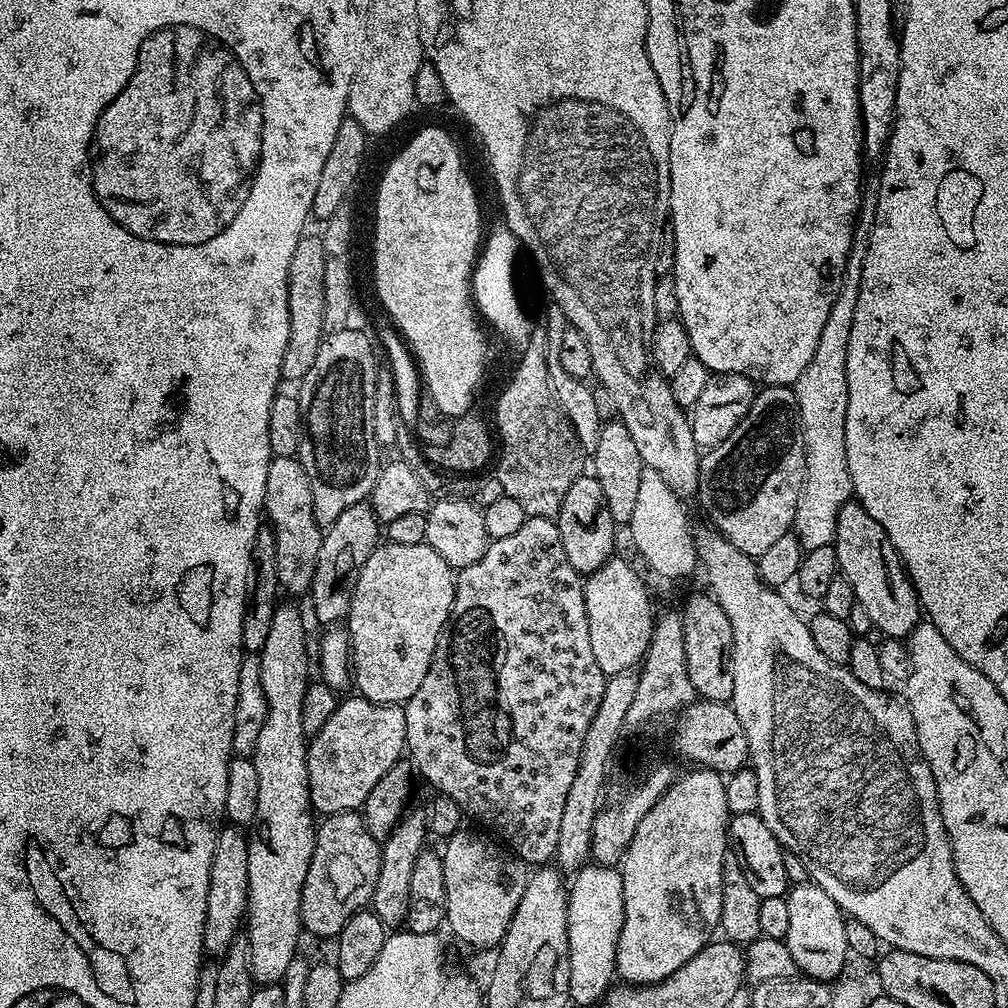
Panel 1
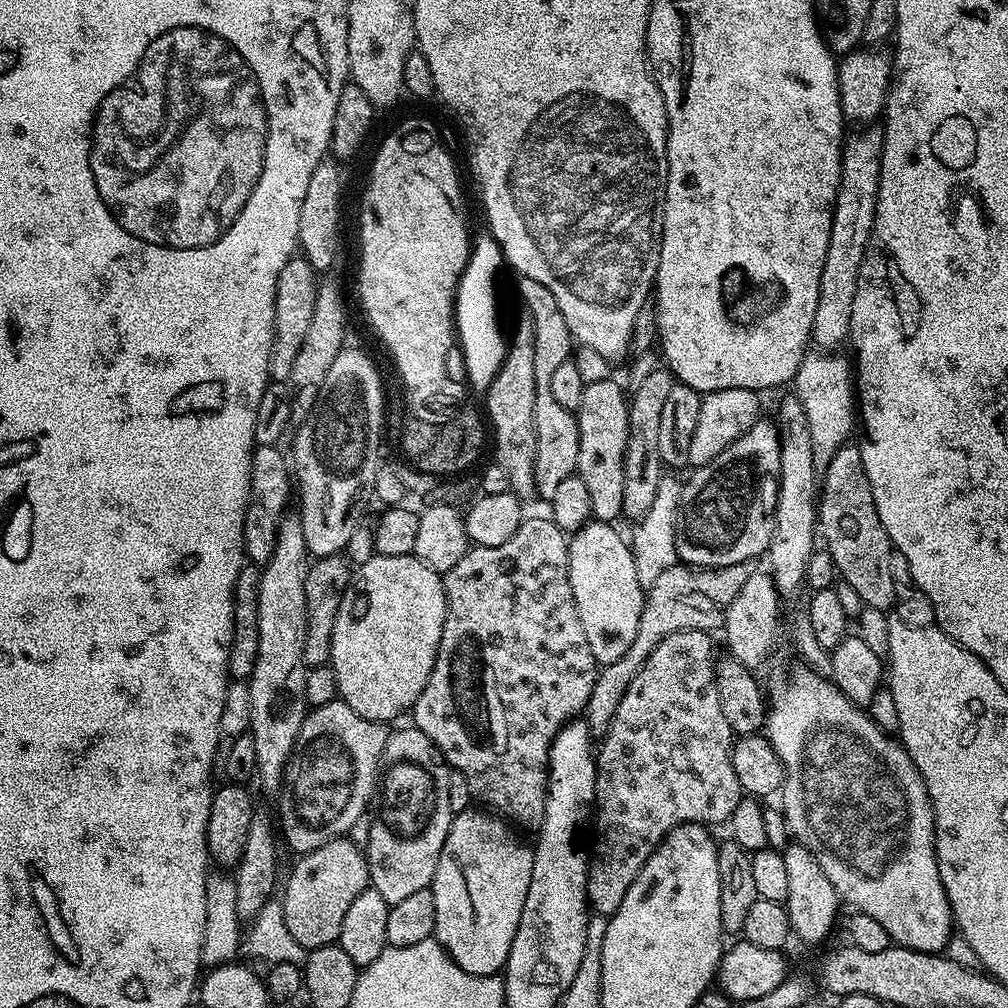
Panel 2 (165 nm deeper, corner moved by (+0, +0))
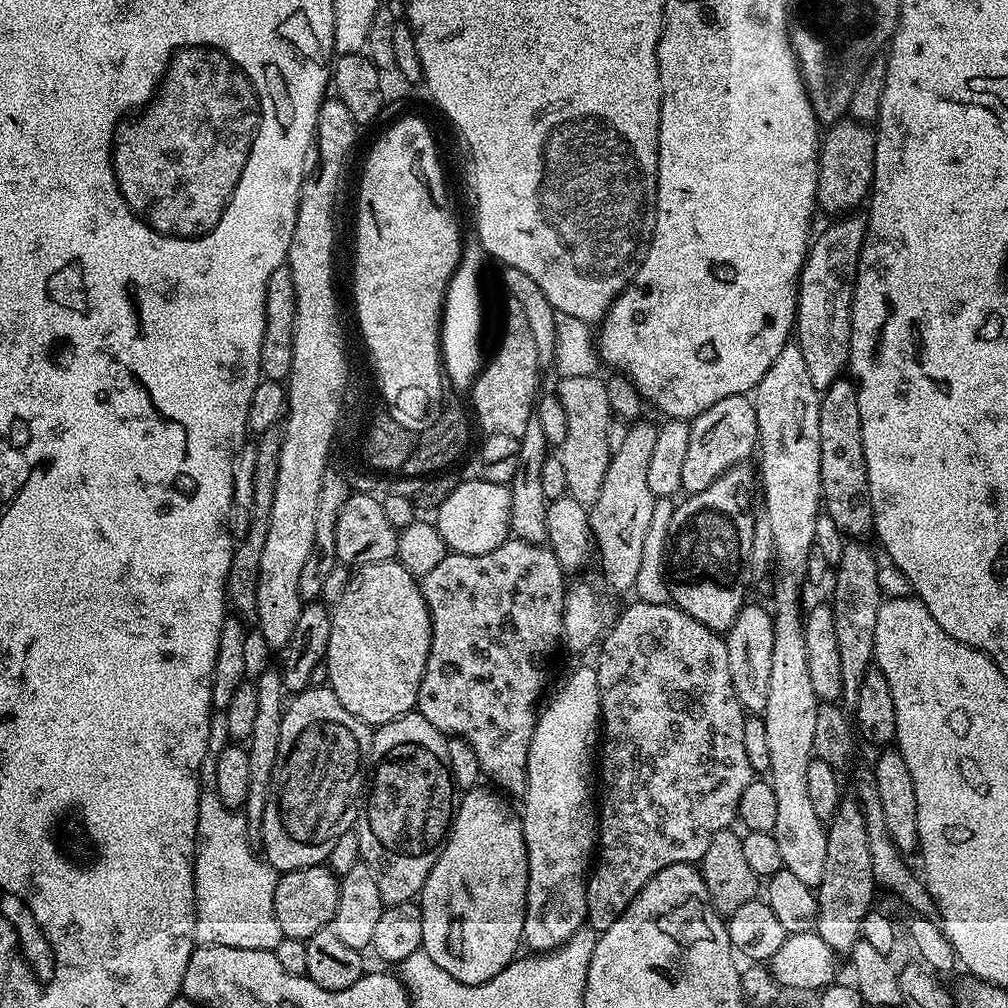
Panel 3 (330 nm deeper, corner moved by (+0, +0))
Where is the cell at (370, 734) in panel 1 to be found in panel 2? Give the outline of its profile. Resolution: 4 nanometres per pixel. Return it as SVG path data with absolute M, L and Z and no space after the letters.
M339 698L326 705L313 707L305 715L302 730L298 730L298 738L292 747L288 764L284 767L282 787L278 793L278 828L284 831L283 843L285 840L296 854L313 852L318 850L318 846L343 837L352 829L354 822L365 815L364 807L371 796L373 799L378 788L378 773L382 768L384 747L390 735L389 729L384 728L387 727L381 721L367 720L354 714L354 710L350 710L350 706L346 706Z

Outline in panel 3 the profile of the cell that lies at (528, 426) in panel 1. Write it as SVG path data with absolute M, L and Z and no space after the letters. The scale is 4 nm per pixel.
M511 298L504 304L504 337L492 357L480 368L470 389L474 420L481 424L485 433L510 434L519 437L526 434L526 426L534 416L534 405L538 399L536 387L540 384L542 365L538 358L538 346L530 334L526 314L519 302Z

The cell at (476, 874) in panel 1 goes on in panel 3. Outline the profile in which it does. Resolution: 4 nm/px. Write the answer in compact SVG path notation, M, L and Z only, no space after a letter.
M477 786L467 789L461 795L464 796L461 800L459 797L458 803L454 808L452 826L448 830L448 838L444 841L444 847L441 848L438 854L438 862L434 862L434 870L430 870L430 878L426 878L424 889L422 889L418 897L418 903L422 910L422 951L430 954L430 958L434 958L435 964L442 966L442 970L446 970L446 974L450 974L450 978L458 978L458 982L463 984L481 984L486 982L490 978L494 978L494 974L502 971L509 962L517 959L518 953L521 951L519 948L522 948L524 923L526 922L528 851L526 850L526 838L524 837L524 822L521 813L517 809L515 812L503 800L505 797L499 791L493 790L491 787L488 787L489 789L484 787Z

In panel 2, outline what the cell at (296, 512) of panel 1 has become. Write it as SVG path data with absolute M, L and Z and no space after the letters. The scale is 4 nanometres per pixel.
M261 444L252 454L252 473L248 505L244 511L244 554L251 563L265 565L274 554L278 538L278 526L289 511L288 499L294 496L294 476L290 471L290 460L280 453L275 444Z

